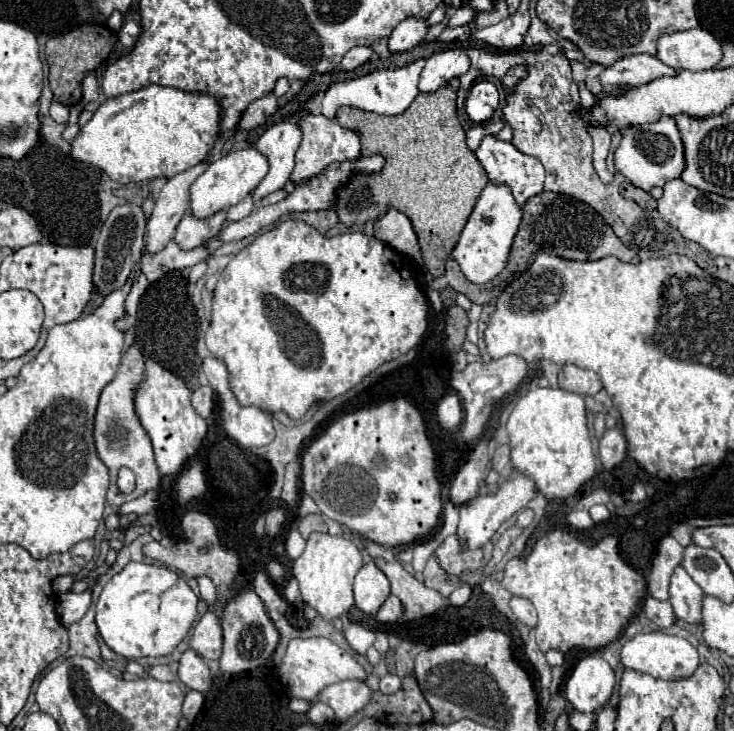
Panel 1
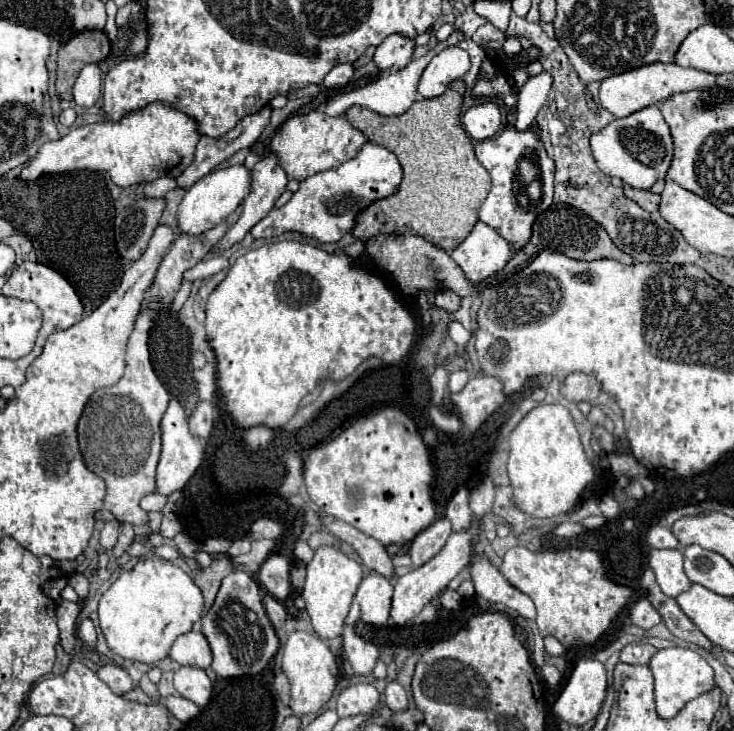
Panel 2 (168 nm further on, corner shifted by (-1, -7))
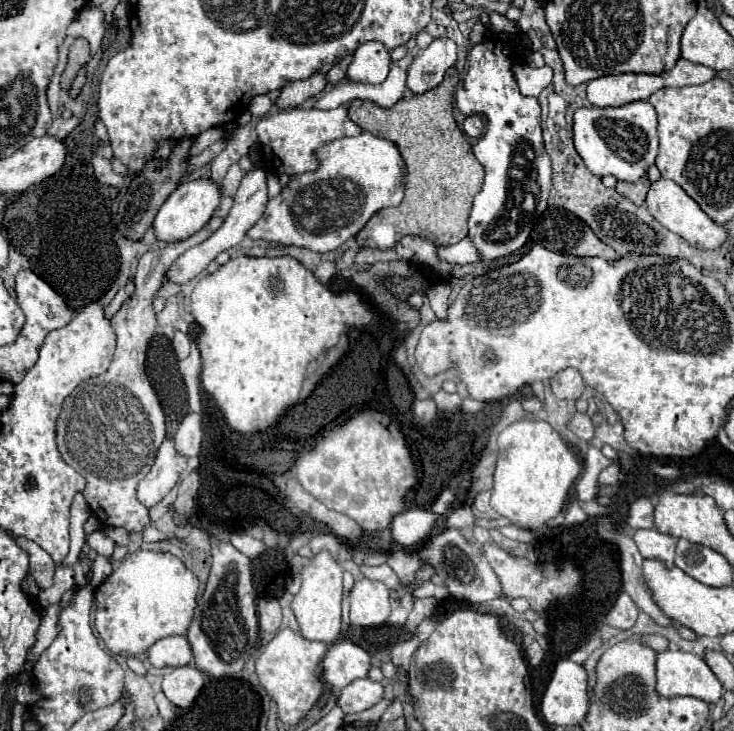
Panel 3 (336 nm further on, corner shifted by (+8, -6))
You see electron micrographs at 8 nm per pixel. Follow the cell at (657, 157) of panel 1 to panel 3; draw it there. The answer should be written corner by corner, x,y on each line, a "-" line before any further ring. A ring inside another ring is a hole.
645,100
617,108
579,108
575,112
573,142
585,166
595,176
611,174
623,182
637,182
655,164
659,150
655,108

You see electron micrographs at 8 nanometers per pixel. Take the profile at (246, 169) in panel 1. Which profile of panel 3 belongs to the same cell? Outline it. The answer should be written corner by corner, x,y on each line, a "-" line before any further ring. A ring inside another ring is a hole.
197,178
197,180
183,182
173,190
173,194
159,208
159,212
153,220
153,230
155,230
157,238
163,242
185,240
189,236
193,236
195,232
199,232
211,220
211,216
219,208
219,204
221,204
221,186
215,184
213,180

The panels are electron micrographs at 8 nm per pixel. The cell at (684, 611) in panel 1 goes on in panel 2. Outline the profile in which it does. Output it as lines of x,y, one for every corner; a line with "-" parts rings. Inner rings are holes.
650,549
648,553
648,565
654,569
656,581
668,597
676,597
692,585
682,563
684,559
680,549

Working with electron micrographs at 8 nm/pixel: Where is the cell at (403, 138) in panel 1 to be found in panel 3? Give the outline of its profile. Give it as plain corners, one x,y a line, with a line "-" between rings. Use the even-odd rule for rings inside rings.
451,68
437,88
419,96
401,98
393,108
379,108
365,100
353,100
349,104
349,118
361,126
361,130
397,144
407,166
403,202
371,216
355,236
361,248
379,248
381,238
389,230
395,240
405,234
417,234
435,246
449,246
467,236
471,202
483,186
483,166
475,160
471,144
453,118
453,94
457,84
459,72

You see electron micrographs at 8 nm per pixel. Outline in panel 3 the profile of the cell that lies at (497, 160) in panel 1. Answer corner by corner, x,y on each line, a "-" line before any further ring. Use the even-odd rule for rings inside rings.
495,36
475,46
469,52
467,76
455,92
457,106
473,106
473,112
485,118
485,134
473,144
473,154
485,168
485,182
473,200
469,216
469,238
477,246
481,260
509,256
519,250
527,242
535,218
539,218
547,208
547,196
551,190
551,160
543,148
541,138
541,106
535,98
521,96
511,72
511,58
505,56
501,48
503,42

